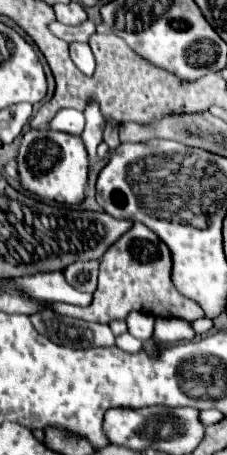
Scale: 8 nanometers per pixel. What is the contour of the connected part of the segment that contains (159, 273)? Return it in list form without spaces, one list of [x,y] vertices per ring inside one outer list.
[[[136,222],[130,232],[120,236],[116,244],[112,244],[100,260],[100,278],[98,290],[94,292],[94,300],[90,306],[70,306],[56,302],[52,310],[64,316],[82,318],[90,322],[108,324],[112,320],[126,320],[130,312],[148,312],[152,316],[162,318],[182,318],[182,320],[196,320],[204,318],[202,306],[186,296],[182,296],[172,280],[170,280],[170,250],[166,244],[144,224]]]

